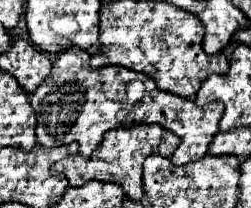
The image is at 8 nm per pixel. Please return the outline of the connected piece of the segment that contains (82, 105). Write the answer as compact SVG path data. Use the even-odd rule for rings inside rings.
M72 47L58 55L52 73L40 83L40 87L30 95L30 103L36 111L38 145L60 147L72 141L80 143L80 155L90 157L92 151L102 143L102 137L110 129L118 129L132 123L158 123L180 137L180 147L170 157L174 165L186 165L206 155L212 135L218 133L218 121L224 113L220 101L212 101L204 107L196 105L192 99L182 99L170 91L160 91L156 81L124 67L90 67L88 51ZM140 81L144 93L140 99L128 99L130 87Z

